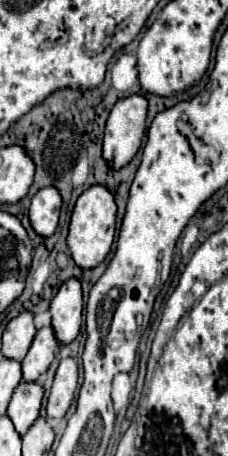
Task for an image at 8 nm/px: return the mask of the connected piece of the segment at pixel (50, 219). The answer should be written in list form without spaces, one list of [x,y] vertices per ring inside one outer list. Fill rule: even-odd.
[[[49,185],[39,189],[29,207],[29,219],[33,229],[43,237],[53,235],[59,225],[59,213],[61,213],[61,193],[57,191],[57,187]]]

